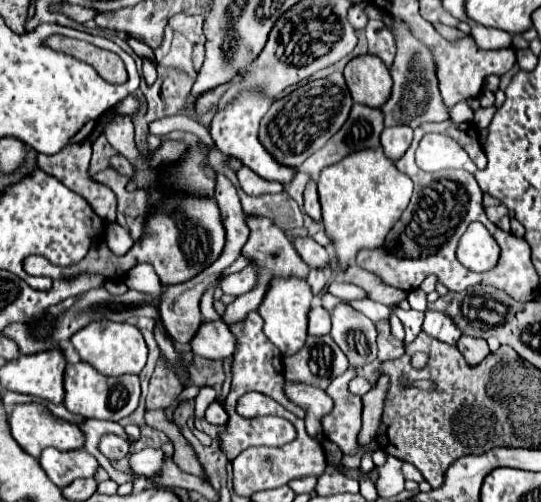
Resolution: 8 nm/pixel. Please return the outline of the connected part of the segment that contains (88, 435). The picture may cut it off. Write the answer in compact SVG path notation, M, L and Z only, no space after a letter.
M87 420L87 422L85 422L85 424L81 424L79 428L85 432L85 450L87 450L89 454L93 454L93 456L99 460L99 464L101 464L101 466L107 466L107 464L111 464L111 462L109 462L109 460L107 460L103 454L99 454L99 450L97 450L99 438L101 438L103 434L115 433L131 443L125 433L125 429L118 422Z

